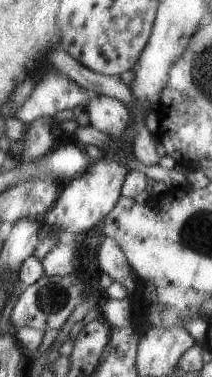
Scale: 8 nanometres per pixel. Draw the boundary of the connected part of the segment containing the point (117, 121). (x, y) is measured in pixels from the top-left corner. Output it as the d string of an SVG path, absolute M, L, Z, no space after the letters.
M94 95L86 112L90 126L109 137L123 135L130 126L129 111L121 101L111 97Z

